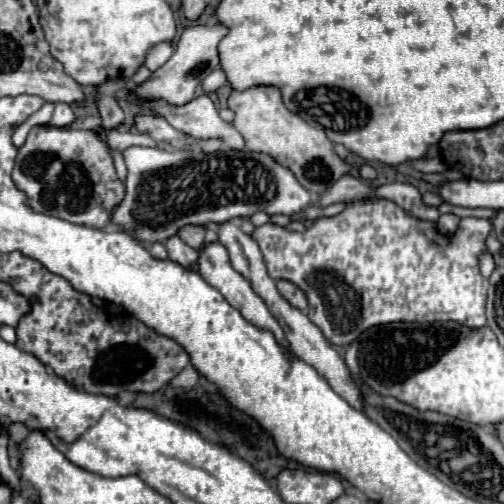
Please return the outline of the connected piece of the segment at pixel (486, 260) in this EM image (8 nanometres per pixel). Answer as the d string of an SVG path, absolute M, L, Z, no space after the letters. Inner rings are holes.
M482 252L479 258L479 268L482 274L488 278L495 268L495 262L490 252Z

